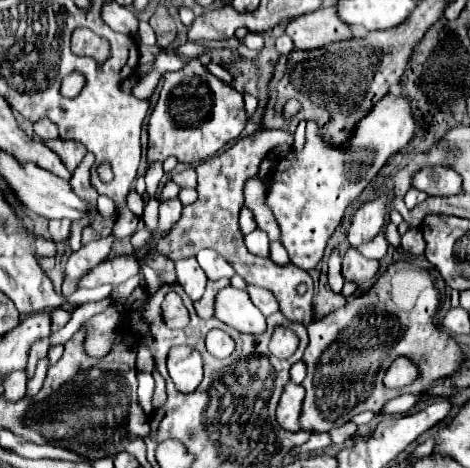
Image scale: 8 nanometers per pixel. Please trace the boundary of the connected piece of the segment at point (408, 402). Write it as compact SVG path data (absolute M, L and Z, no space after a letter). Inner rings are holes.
M420 394L401 395L395 399L388 401L381 410L380 415L399 415L404 412L407 412L414 406L417 401L420 400L420 398Z

